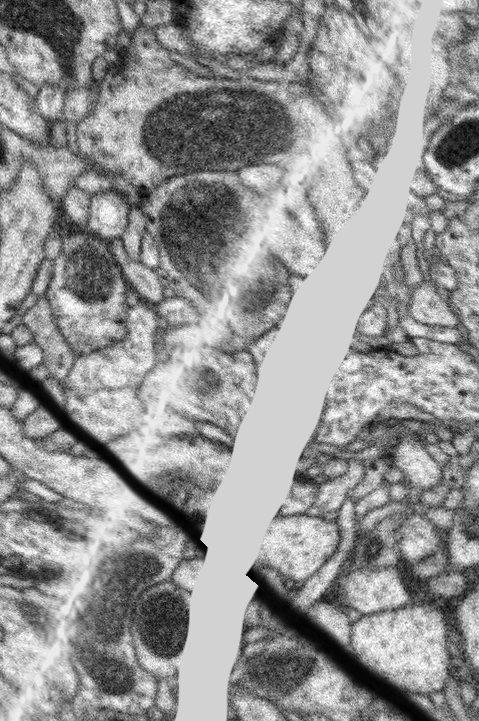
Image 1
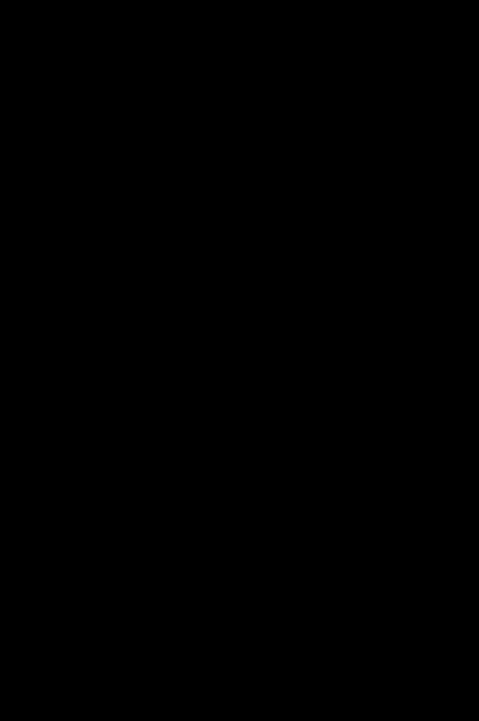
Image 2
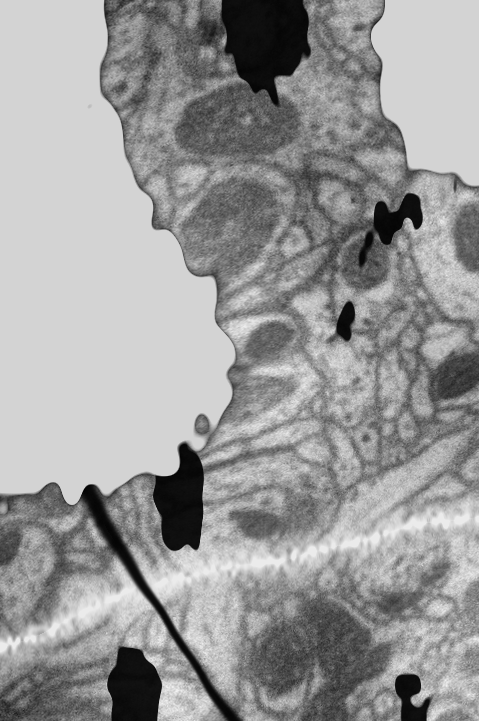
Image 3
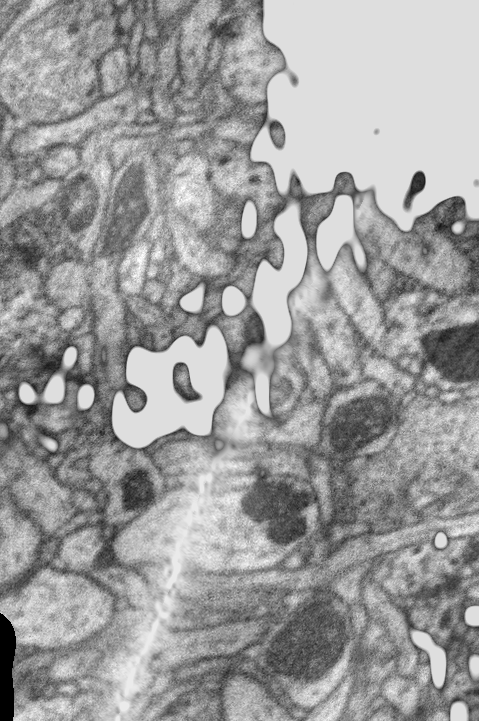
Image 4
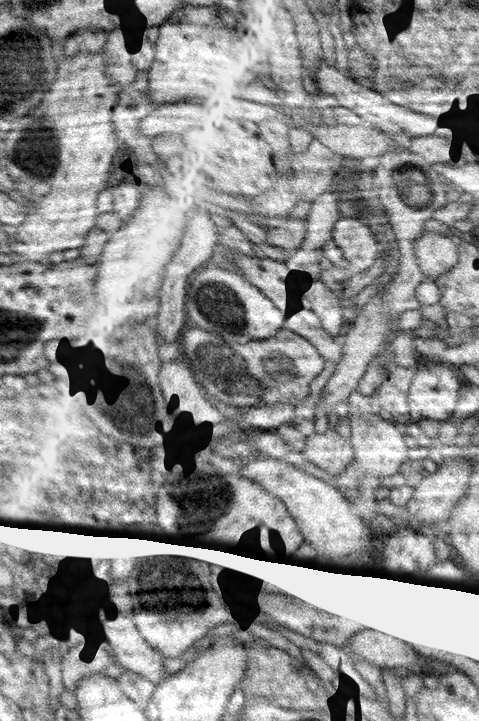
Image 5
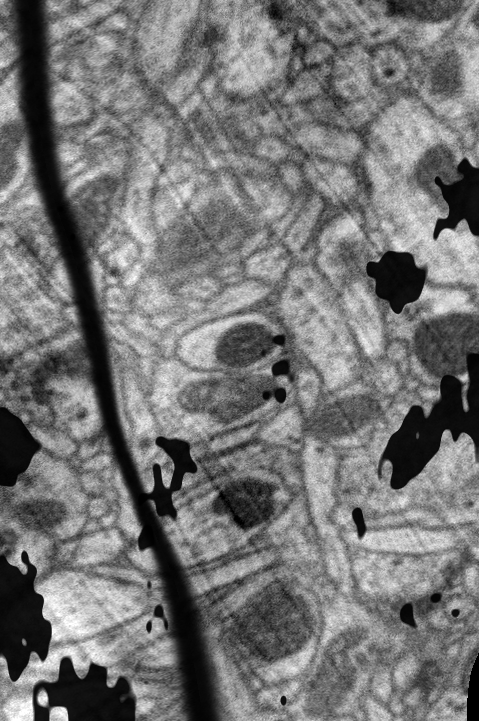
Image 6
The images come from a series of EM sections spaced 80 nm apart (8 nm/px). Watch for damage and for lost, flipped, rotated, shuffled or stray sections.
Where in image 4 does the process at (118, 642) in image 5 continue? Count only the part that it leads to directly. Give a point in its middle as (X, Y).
(326, 715)

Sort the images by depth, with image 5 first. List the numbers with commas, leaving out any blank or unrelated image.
5, 4, 6, 3, 1

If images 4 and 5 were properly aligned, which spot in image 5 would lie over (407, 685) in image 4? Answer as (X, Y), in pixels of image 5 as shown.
(73, 668)

